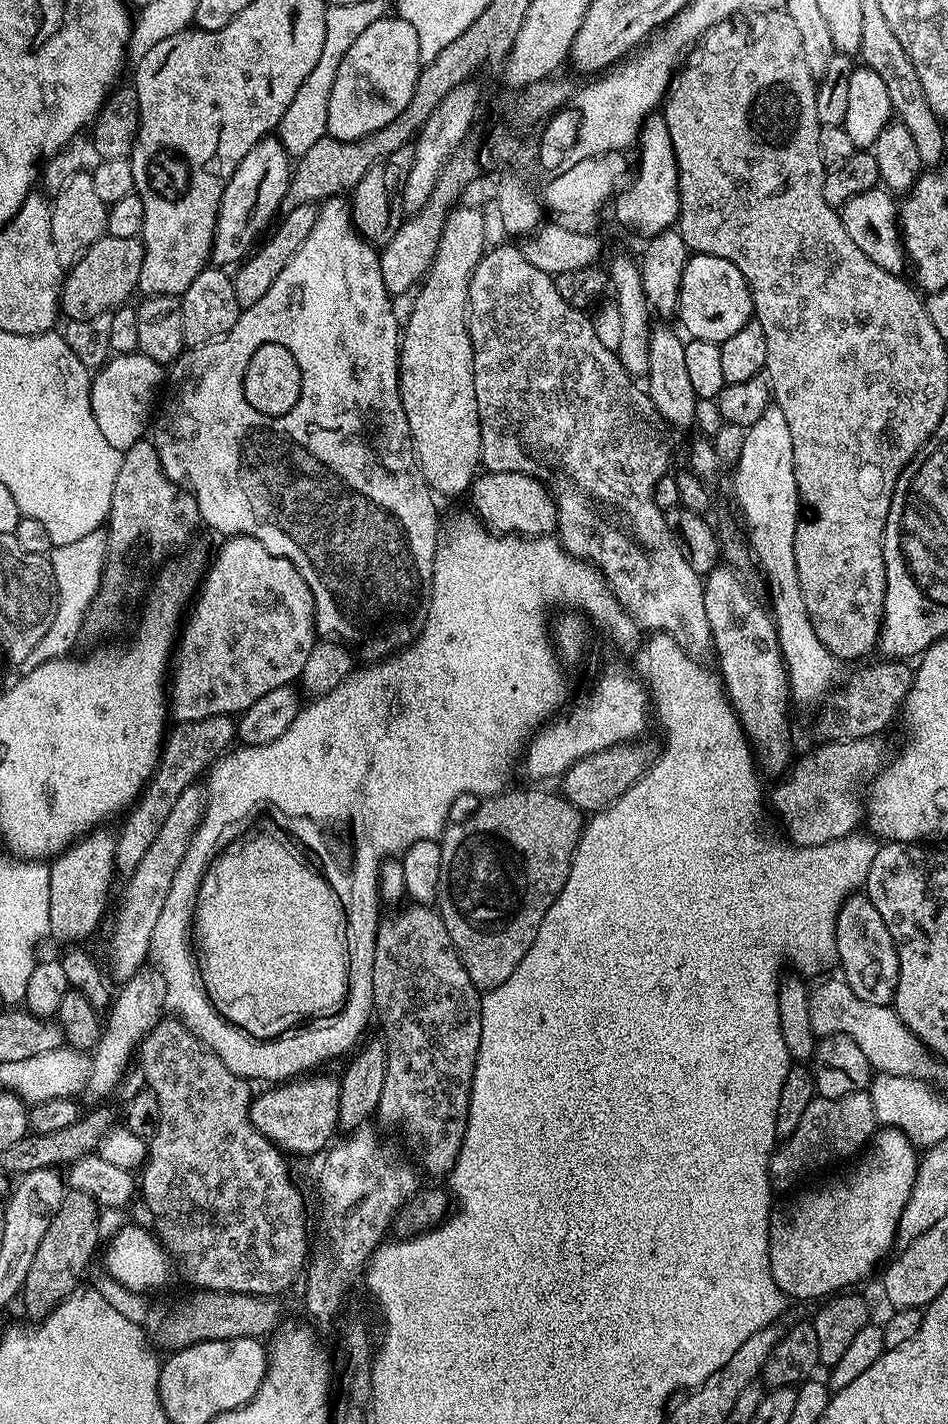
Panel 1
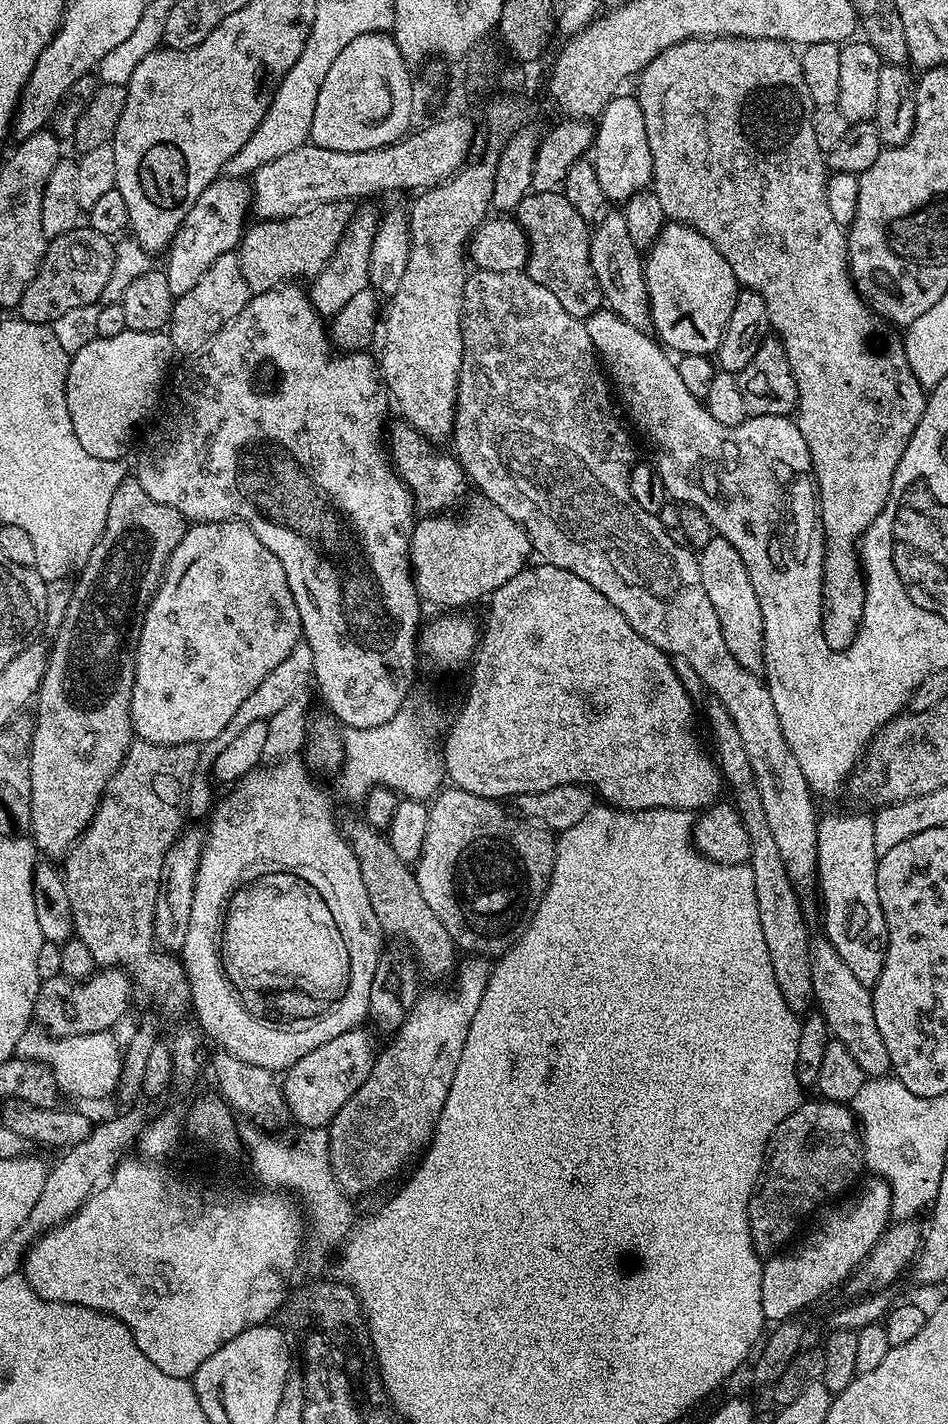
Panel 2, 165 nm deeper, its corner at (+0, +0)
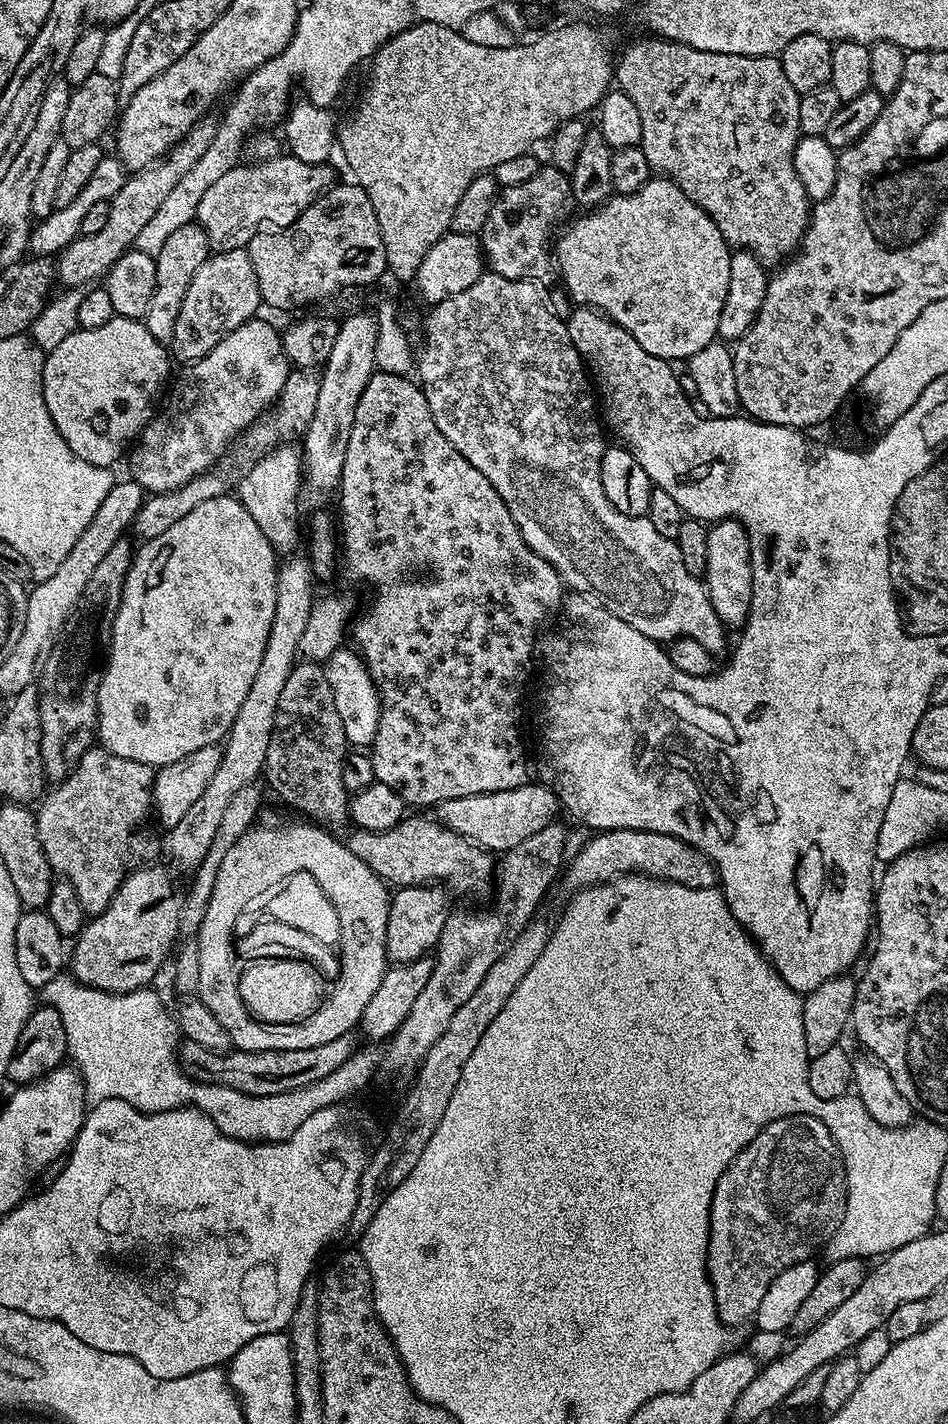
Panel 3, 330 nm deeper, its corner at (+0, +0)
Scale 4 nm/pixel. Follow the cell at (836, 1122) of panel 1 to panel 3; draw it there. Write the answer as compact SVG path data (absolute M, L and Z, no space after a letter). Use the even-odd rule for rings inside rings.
M787 1116L778 1118L770 1122L763 1130L756 1135L753 1140L747 1144L744 1149L730 1162L730 1166L718 1178L718 1186L714 1190L714 1198L710 1206L710 1230L708 1231L708 1281L712 1284L712 1293L716 1303L716 1316L720 1319L721 1324L733 1326L732 1324L744 1324L755 1317L758 1310L758 1302L762 1302L763 1296L766 1295L766 1286L782 1274L790 1266L794 1266L803 1260L812 1260L815 1252L825 1247L832 1235L842 1226L842 1218L846 1214L846 1198L848 1197L848 1183L844 1173L844 1160L840 1157L838 1146L830 1134L830 1130L816 1116Z

